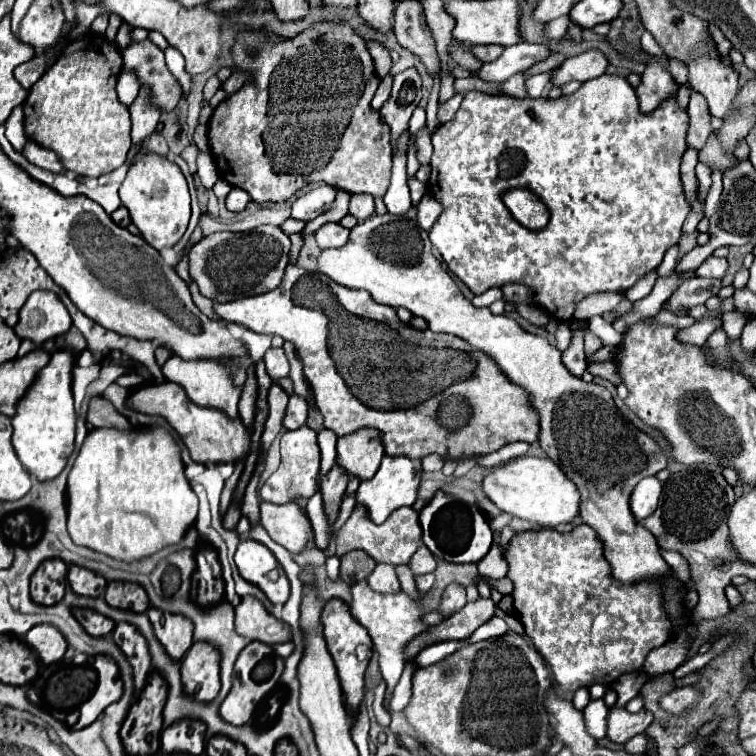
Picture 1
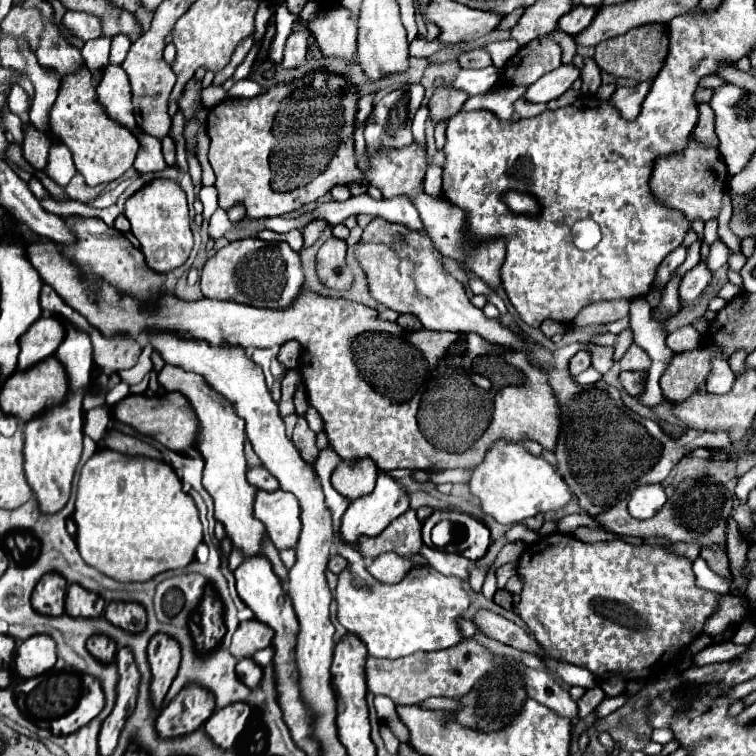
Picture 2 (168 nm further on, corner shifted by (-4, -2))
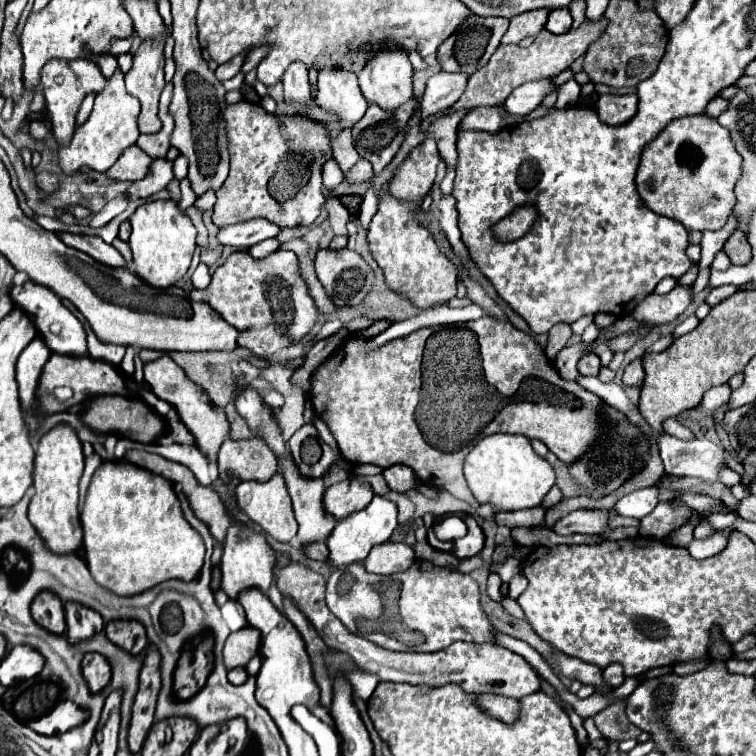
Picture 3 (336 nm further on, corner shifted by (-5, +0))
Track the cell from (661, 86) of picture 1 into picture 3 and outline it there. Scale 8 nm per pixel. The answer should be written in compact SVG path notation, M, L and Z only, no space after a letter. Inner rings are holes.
M603 94L597 102L597 114L605 124L623 124L631 120L637 112L637 94L625 94L625 96Z

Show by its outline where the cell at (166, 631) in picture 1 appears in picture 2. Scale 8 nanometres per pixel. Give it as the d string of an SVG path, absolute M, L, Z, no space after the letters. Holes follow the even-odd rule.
M156 634L148 644L148 662L152 670L150 702L158 710L162 708L164 696L178 672L178 662L180 662L178 642L174 642L166 634Z

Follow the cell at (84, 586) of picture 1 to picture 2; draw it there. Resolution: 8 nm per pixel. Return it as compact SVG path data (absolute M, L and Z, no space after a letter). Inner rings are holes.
M72 584L66 594L66 614L72 618L100 618L104 612L104 600L98 594Z

